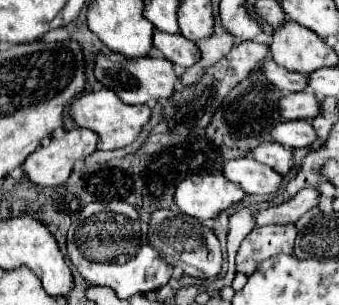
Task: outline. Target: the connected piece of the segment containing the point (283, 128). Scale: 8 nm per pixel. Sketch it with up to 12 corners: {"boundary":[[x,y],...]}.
{"boundary":[[307,120],[275,124],[271,138],[285,148],[313,144],[315,130]]}

